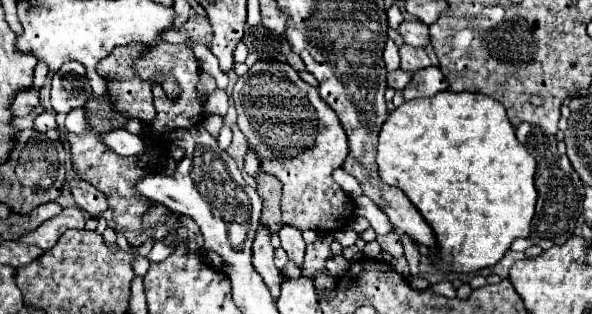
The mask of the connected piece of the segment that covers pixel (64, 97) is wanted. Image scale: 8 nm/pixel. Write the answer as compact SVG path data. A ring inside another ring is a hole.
M79 62L63 64L51 82L51 106L55 112L71 112L83 108L91 96L91 84L85 78L85 68Z

